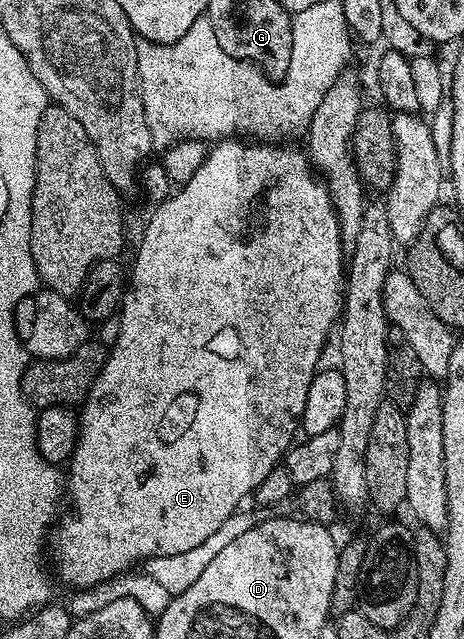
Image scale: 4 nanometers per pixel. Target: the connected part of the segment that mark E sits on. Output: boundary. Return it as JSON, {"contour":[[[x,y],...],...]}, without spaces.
{"contour":[[[220,140],[208,149],[205,164],[201,164],[201,168],[197,168],[197,172],[193,172],[193,177],[182,183],[164,202],[160,202],[154,207],[155,211],[152,212],[151,219],[148,220],[147,227],[143,230],[143,239],[139,242],[139,251],[135,254],[135,267],[132,270],[130,267],[129,270],[129,285],[126,287],[121,309],[117,314],[119,331],[115,334],[115,343],[110,343],[103,370],[97,376],[95,383],[89,388],[87,398],[81,403],[81,409],[77,414],[79,419],[79,439],[75,445],[75,451],[71,453],[69,459],[71,474],[69,470],[65,478],[65,494],[69,502],[71,498],[71,511],[67,515],[64,513],[58,519],[57,525],[53,530],[53,537],[49,542],[49,558],[53,563],[54,573],[57,578],[57,573],[59,573],[59,578],[65,585],[73,586],[72,588],[84,588],[101,584],[111,577],[128,573],[132,568],[138,567],[135,566],[138,562],[139,565],[146,563],[148,558],[181,556],[185,552],[197,548],[197,544],[202,544],[203,541],[209,540],[209,536],[213,536],[213,532],[217,532],[217,528],[221,528],[221,524],[225,524],[225,520],[229,520],[229,516],[242,507],[239,505],[246,498],[249,498],[249,495],[263,483],[265,476],[269,476],[269,472],[273,472],[275,466],[280,465],[285,452],[289,451],[296,441],[295,430],[297,434],[297,427],[300,425],[305,412],[305,396],[309,396],[309,384],[313,384],[313,376],[321,366],[319,357],[323,354],[323,345],[326,344],[327,337],[330,334],[332,337],[333,331],[341,318],[341,307],[345,301],[345,254],[343,258],[345,243],[341,236],[339,217],[335,211],[335,206],[331,203],[331,194],[327,191],[327,186],[313,169],[311,160],[306,153],[300,147],[298,150],[297,147],[291,145],[295,144],[260,144],[255,140]]]}

